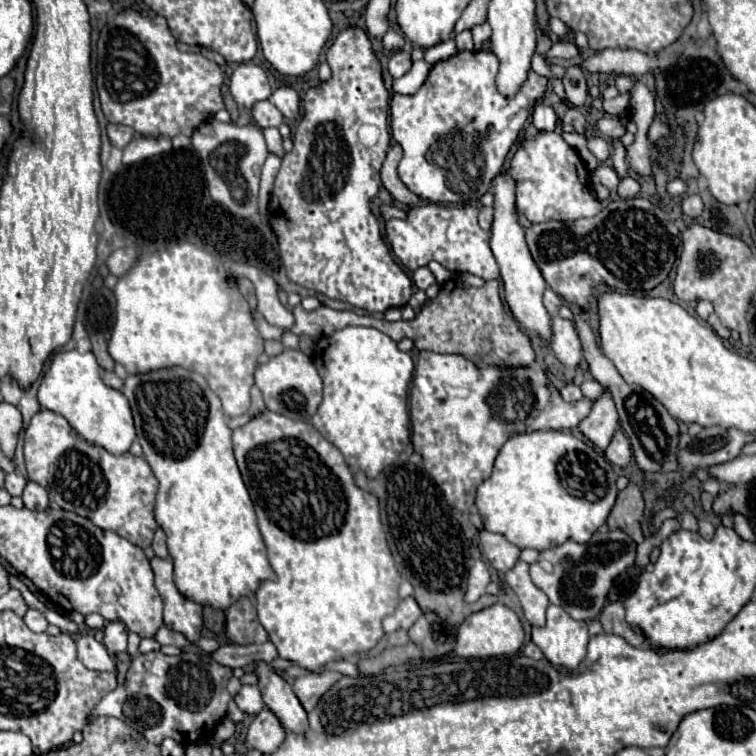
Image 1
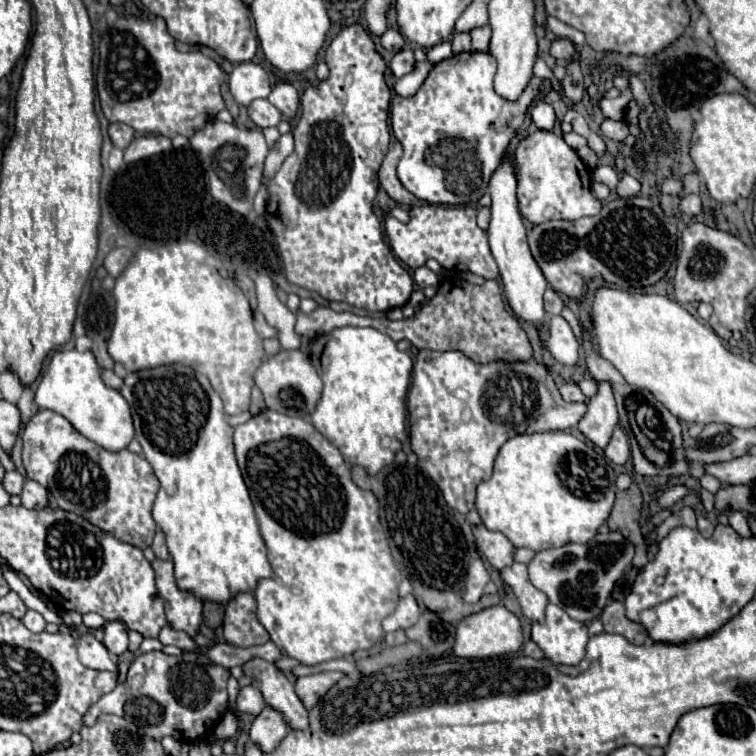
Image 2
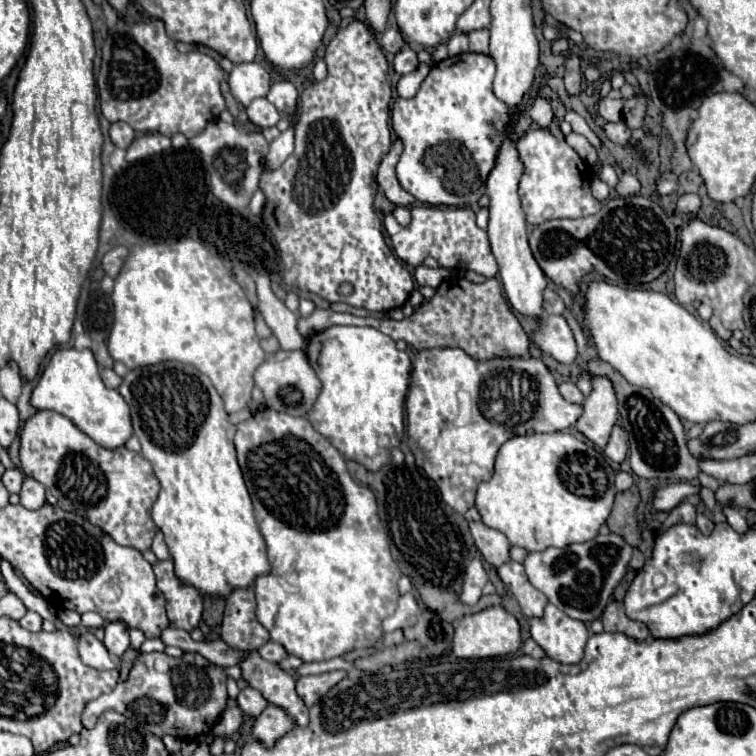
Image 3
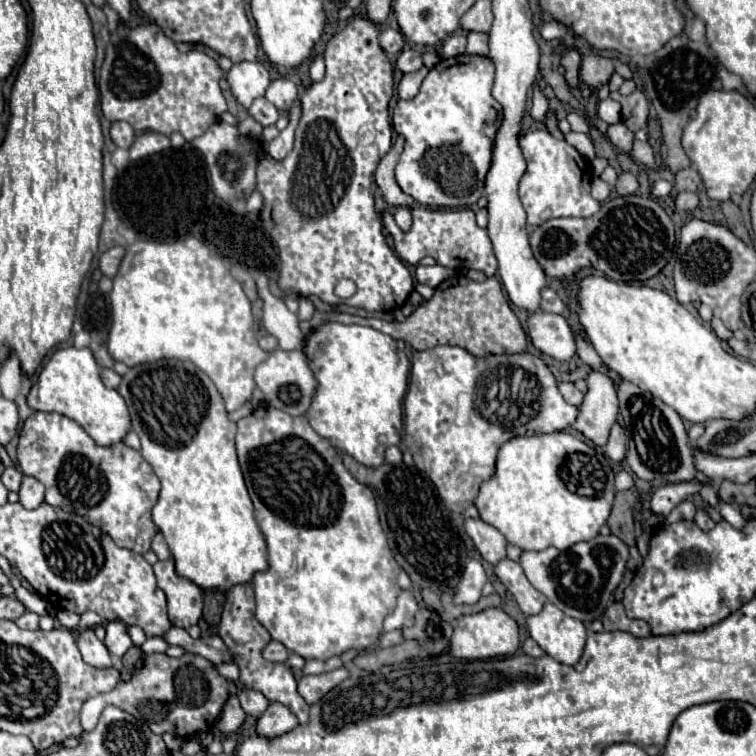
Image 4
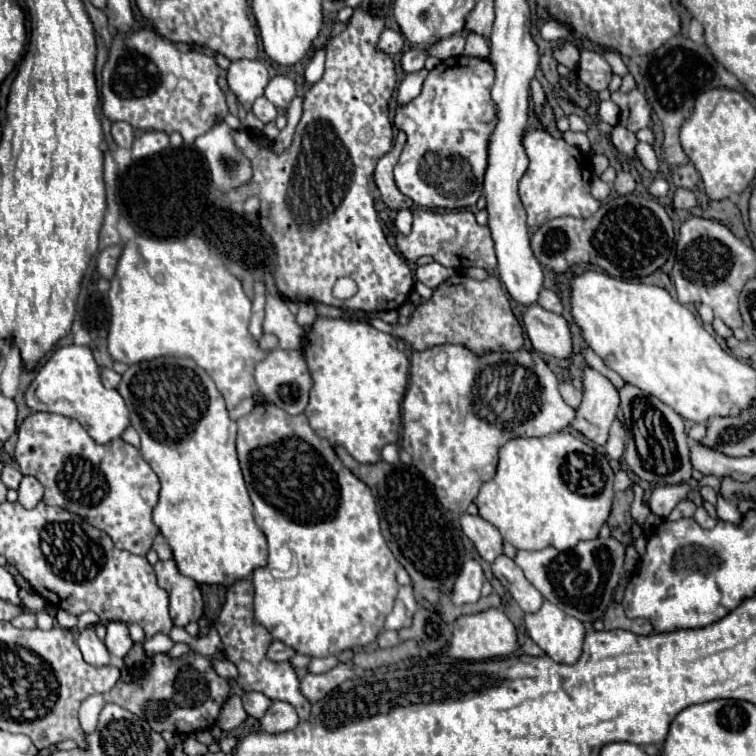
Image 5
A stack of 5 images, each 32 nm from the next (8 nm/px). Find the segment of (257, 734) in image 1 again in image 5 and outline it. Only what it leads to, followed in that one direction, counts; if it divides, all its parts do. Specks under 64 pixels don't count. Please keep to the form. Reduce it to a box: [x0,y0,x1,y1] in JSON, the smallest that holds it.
[260,700,300,734]

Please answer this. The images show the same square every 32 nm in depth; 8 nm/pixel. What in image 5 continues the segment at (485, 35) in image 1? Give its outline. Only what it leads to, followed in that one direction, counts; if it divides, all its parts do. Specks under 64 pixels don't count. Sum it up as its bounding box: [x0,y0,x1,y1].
[464,32,490,58]

